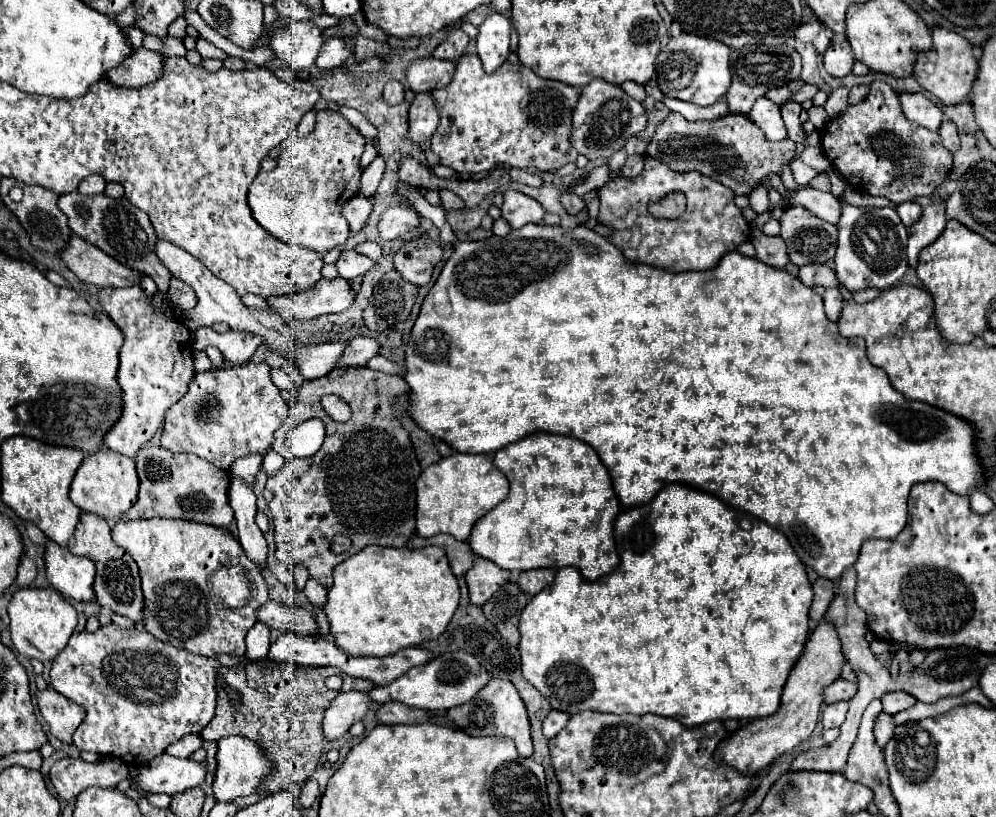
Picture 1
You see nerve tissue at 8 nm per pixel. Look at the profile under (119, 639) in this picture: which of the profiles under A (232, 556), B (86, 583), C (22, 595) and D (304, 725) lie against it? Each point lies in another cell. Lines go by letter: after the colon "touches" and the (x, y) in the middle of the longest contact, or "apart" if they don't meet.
A: touches (176, 647)
B: apart
C: touches (64, 647)
D: touches (215, 699)

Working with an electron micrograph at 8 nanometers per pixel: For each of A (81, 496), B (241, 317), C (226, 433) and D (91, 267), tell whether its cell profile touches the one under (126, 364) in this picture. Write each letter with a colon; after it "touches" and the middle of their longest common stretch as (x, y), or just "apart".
A: touches (119, 452)
B: touches (185, 323)
C: touches (178, 400)
D: touches (119, 287)

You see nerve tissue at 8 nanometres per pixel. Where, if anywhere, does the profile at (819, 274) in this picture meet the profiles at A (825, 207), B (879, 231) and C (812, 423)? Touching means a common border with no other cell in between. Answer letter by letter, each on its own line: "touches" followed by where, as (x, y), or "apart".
A: apart
B: touches (835, 274)
C: touches (804, 284)

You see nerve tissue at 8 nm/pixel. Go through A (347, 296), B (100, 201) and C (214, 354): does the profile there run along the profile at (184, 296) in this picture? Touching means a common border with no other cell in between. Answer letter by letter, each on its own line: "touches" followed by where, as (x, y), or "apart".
A: apart
B: touches (169, 285)
C: apart

